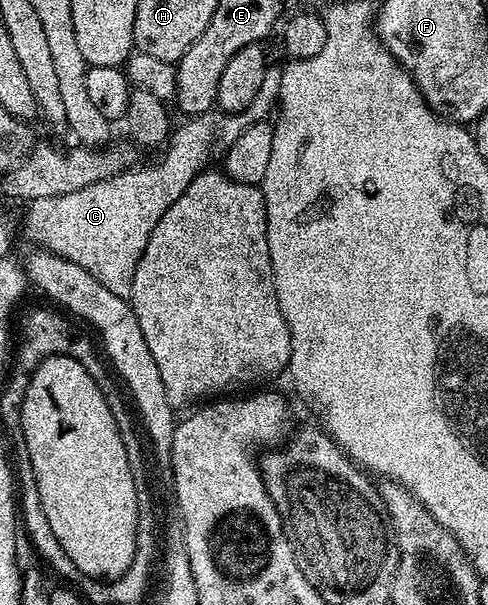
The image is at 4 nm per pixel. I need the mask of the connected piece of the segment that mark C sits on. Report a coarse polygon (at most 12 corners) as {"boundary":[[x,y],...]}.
{"boundary":[[280,98],[189,116],[164,161],[31,202],[31,244],[131,298],[158,219]]}

